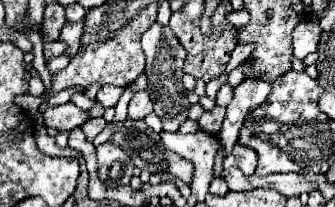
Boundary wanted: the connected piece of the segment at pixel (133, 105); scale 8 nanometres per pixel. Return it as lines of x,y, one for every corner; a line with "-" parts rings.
144,90
144,92
136,92
136,94
132,96
132,100
130,100
128,116
136,120
136,118
148,116
150,112
152,112
152,100
150,100
148,92
146,92
146,90

